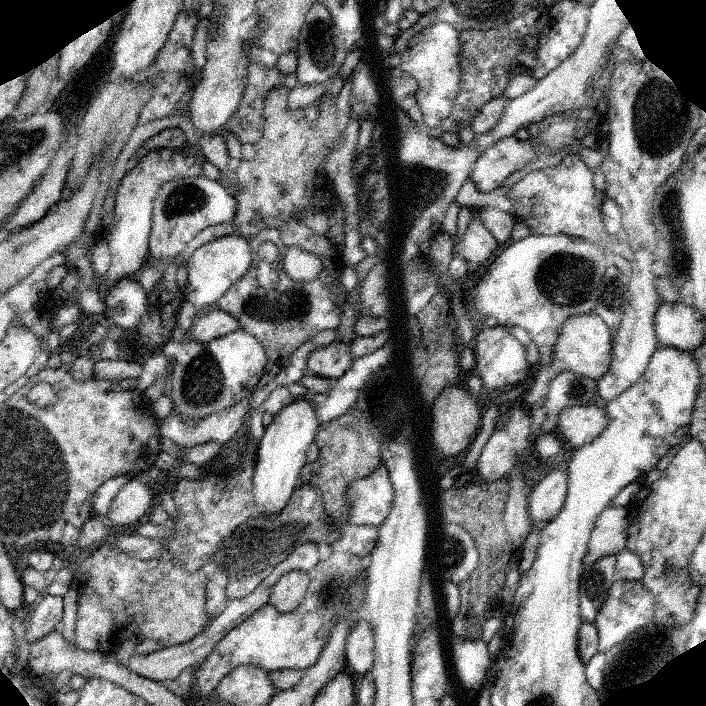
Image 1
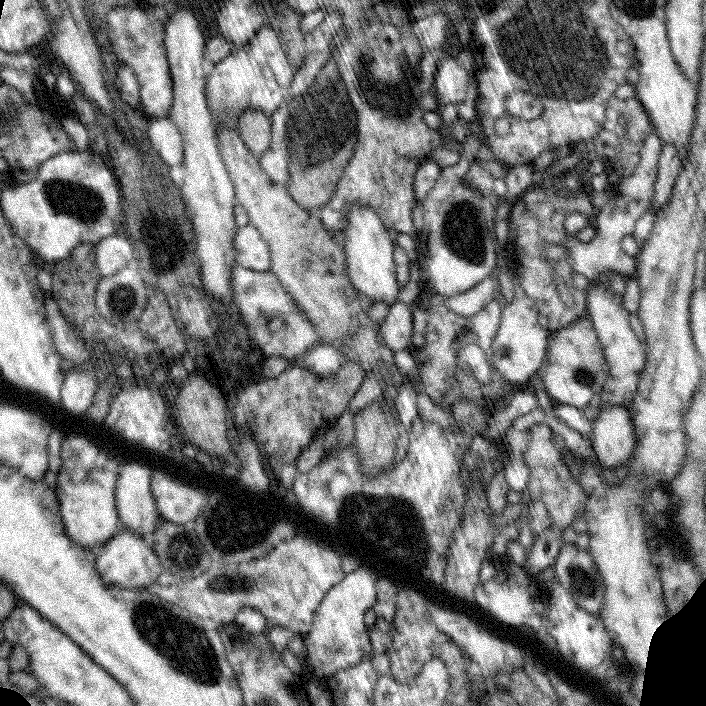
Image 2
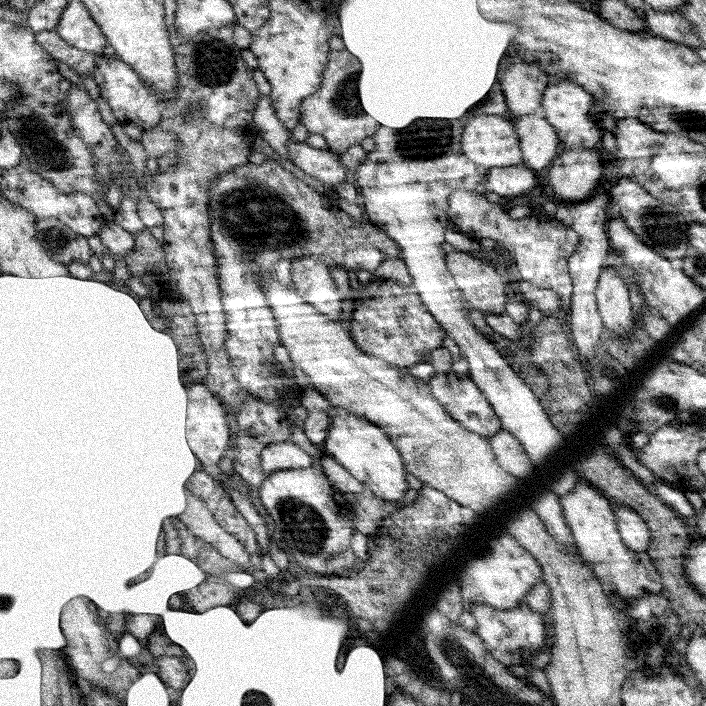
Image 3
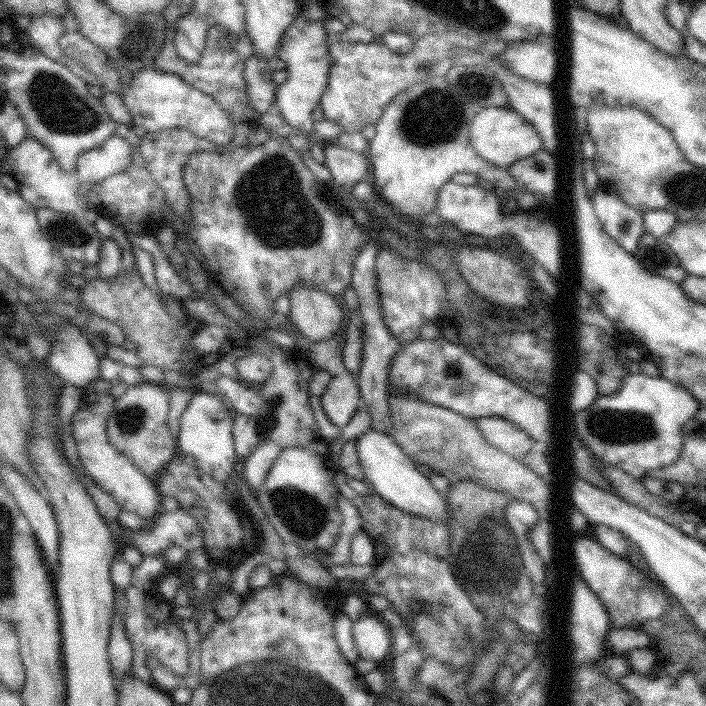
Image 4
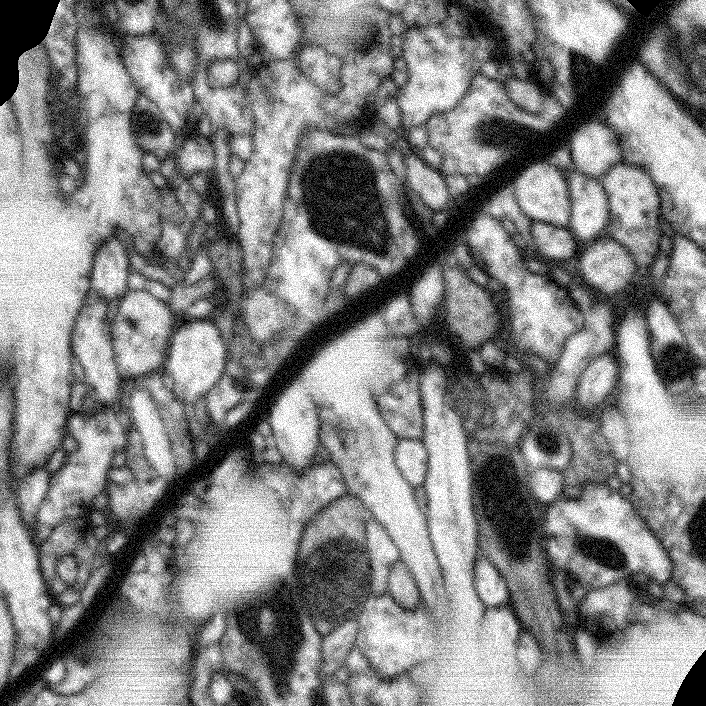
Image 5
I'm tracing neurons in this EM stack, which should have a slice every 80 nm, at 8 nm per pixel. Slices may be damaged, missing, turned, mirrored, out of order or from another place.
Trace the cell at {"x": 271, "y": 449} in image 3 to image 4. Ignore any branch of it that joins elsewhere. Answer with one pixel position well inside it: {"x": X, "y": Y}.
{"x": 256, "y": 469}

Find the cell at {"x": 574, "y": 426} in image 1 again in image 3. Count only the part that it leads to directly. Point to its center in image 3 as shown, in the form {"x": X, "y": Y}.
{"x": 574, "y": 176}

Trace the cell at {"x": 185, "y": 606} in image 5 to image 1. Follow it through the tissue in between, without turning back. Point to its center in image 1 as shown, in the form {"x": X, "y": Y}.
{"x": 133, "y": 501}

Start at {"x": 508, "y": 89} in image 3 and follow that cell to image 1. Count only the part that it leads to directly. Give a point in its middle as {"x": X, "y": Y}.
{"x": 679, "y": 327}

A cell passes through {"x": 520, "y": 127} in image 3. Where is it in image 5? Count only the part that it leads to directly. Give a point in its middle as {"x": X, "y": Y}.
{"x": 591, "y": 213}

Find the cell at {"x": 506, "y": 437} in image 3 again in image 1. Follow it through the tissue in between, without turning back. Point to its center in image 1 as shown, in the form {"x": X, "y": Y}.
{"x": 370, "y": 499}

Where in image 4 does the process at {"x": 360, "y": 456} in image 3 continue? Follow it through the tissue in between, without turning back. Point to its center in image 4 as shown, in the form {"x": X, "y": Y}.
{"x": 393, "y": 472}

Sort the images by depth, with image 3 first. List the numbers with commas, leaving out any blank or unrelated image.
3, 5, 2, 4, 1

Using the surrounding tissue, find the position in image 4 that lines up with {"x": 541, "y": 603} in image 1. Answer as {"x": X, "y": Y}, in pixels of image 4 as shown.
{"x": 639, "y": 309}

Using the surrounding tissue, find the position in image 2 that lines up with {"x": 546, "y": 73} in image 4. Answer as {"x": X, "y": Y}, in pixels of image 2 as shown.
{"x": 118, "y": 547}

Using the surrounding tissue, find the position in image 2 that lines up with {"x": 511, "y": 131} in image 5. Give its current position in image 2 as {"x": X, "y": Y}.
{"x": 267, "y": 583}

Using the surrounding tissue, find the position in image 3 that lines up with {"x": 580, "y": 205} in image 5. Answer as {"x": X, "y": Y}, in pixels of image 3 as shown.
{"x": 527, "y": 137}

